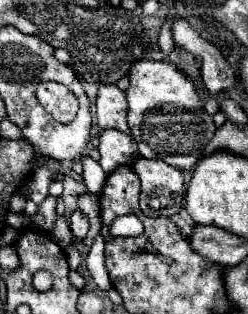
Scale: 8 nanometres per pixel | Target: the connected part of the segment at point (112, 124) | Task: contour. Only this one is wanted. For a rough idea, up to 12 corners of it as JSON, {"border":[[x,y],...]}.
{"border":[[115,84],[99,88],[97,126],[129,132],[127,98]]}

